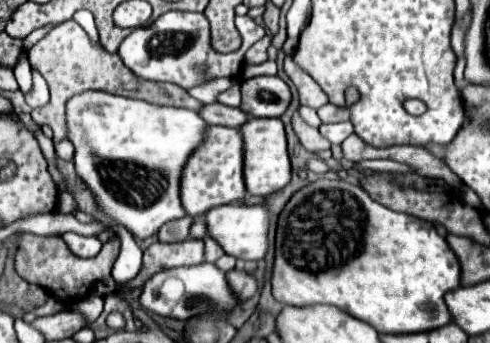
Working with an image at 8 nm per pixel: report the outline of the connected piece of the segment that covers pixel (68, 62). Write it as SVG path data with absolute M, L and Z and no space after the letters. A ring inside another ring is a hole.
M66 21L58 27L54 27L52 31L48 31L46 37L40 39L30 49L30 63L32 63L32 67L36 67L42 73L42 77L48 81L48 87L50 87L48 105L44 105L40 109L32 109L32 119L38 125L50 125L54 129L56 141L66 139L66 123L64 123L66 101L72 95L78 95L78 93L88 91L88 89L108 91L108 93L130 97L130 99L138 97L138 99L154 103L154 105L184 107L184 109L192 109L192 111L198 111L202 107L200 101L192 99L186 91L178 89L178 85L162 85L162 83L140 79L134 73L130 73L130 69L126 69L126 65L120 61L120 57L116 53L110 55L102 47L92 45L86 31L76 21ZM68 51L76 51L76 53L68 53Z

